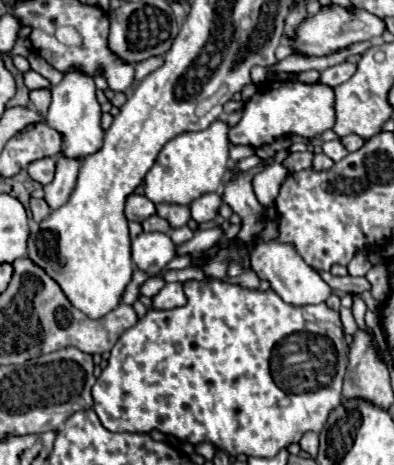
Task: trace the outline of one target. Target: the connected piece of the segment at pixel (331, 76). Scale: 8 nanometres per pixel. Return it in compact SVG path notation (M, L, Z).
M342 62L342 64L336 64L336 66L328 68L328 70L324 70L320 82L336 88L338 84L346 82L354 72L356 72L356 64L352 64L352 62Z

